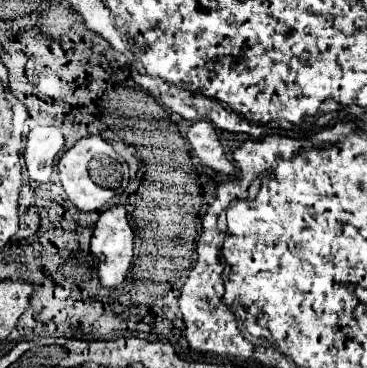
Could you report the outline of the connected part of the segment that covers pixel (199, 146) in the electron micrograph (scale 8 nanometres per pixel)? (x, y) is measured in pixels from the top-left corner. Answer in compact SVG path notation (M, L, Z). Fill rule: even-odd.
M196 120L188 126L186 138L194 150L194 154L200 158L200 162L220 176L236 176L236 168L230 164L230 160L224 154L224 148L216 136L214 124L208 120Z

